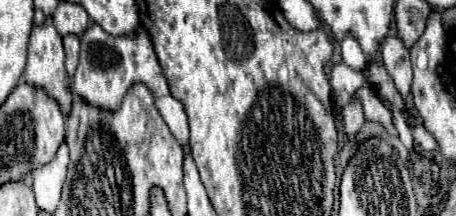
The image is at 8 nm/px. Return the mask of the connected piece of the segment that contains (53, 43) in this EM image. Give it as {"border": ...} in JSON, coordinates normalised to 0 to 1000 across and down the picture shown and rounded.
{"border":[[[103,74],[103,93],[90,120],[72,120],[72,139],[68,139],[64,250],[59,250],[59,306],[55,306],[50,361],[59,389],[94,407],[112,454],[121,454],[134,481],[134,509],[143,528],[151,528],[151,509],[156,509],[156,361],[143,333],[138,278],[143,278],[143,250],[138,250],[134,167],[116,120],[116,83]]]}

